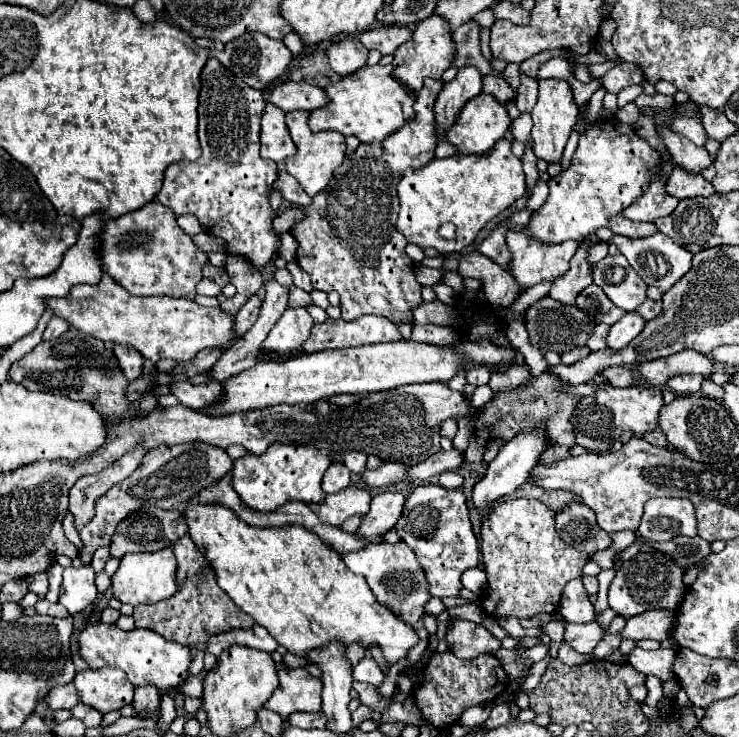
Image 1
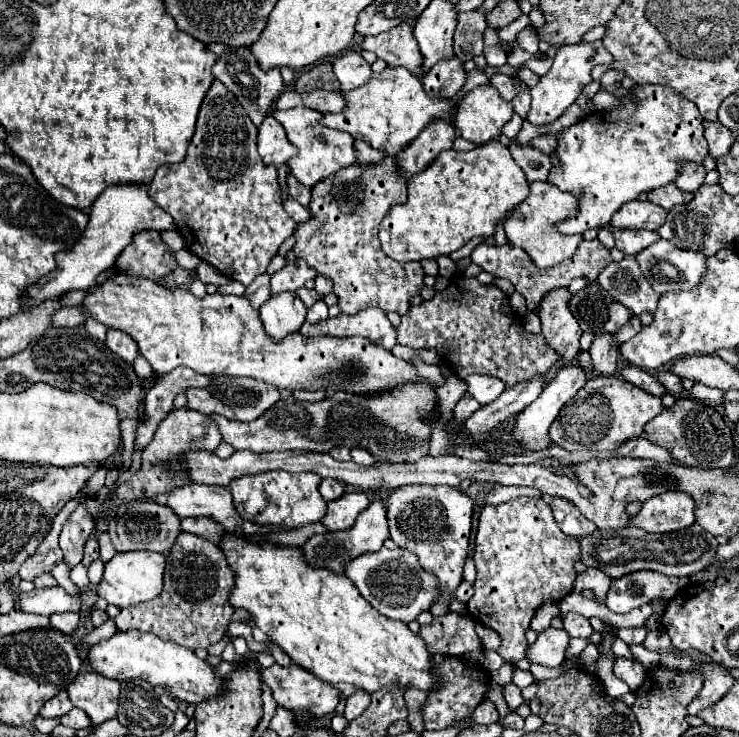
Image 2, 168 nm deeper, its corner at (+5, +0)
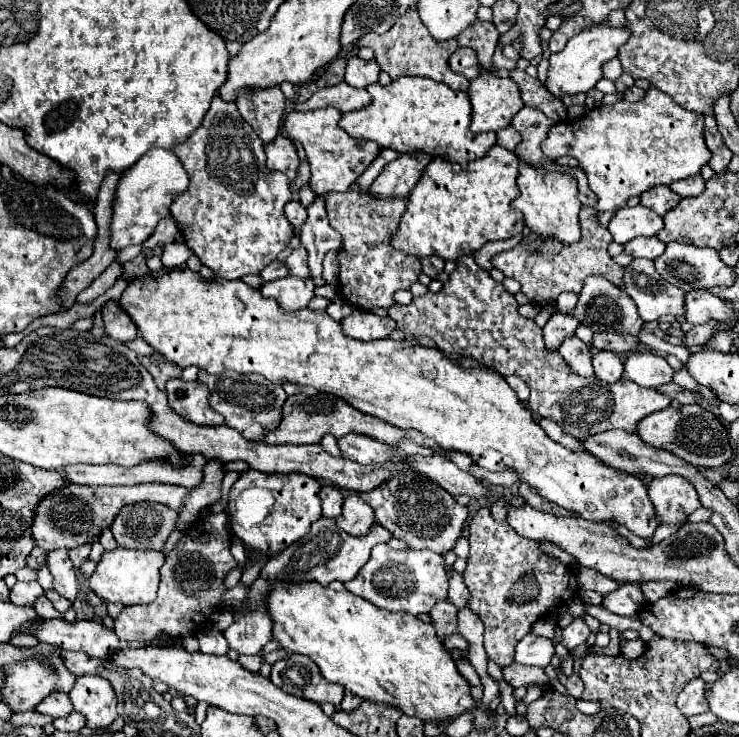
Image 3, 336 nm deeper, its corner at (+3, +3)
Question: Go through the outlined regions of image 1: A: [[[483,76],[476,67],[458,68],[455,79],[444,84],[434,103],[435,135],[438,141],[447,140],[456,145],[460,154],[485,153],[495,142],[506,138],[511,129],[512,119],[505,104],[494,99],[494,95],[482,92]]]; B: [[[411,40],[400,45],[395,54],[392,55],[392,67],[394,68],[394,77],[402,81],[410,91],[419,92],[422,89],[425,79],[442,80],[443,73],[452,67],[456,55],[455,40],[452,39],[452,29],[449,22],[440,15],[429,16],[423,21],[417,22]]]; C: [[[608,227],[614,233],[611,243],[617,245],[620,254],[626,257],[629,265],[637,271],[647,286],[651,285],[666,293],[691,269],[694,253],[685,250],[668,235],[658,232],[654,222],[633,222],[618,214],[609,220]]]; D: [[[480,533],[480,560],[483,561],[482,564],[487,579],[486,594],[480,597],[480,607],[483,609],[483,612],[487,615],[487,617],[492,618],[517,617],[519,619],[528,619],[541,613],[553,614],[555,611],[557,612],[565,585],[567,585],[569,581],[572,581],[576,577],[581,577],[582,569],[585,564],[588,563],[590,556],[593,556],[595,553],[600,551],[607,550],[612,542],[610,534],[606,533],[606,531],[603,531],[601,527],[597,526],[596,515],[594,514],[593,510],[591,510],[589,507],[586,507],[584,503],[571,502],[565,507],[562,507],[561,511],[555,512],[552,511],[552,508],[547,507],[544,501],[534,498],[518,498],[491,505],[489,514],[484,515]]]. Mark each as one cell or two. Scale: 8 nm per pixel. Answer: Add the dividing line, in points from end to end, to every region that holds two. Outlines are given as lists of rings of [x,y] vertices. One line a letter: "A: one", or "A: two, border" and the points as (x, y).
A: two, border (481, 92), (462, 107), (456, 120), (447, 130), (445, 134), (446, 139)
B: one
C: two, border (657, 232), (649, 236), (637, 238), (628, 238), (621, 234), (614, 235)
D: two, border (556, 512), (554, 516), (556, 532), (567, 542), (590, 555)

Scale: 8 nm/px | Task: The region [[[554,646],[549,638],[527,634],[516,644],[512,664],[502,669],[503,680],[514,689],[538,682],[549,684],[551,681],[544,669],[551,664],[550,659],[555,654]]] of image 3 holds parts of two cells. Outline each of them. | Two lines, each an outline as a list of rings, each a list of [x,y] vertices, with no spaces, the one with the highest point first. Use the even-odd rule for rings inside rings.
[[[527,634],[516,644],[514,662],[528,667],[540,667],[545,669],[551,664],[551,658],[555,654],[555,645],[549,638]]]
[[[512,661],[510,666],[502,669],[503,680],[511,684],[512,688],[519,688],[520,686],[527,686],[541,682],[543,685],[549,684],[550,678],[546,675],[543,668],[528,667],[520,665],[520,663]]]

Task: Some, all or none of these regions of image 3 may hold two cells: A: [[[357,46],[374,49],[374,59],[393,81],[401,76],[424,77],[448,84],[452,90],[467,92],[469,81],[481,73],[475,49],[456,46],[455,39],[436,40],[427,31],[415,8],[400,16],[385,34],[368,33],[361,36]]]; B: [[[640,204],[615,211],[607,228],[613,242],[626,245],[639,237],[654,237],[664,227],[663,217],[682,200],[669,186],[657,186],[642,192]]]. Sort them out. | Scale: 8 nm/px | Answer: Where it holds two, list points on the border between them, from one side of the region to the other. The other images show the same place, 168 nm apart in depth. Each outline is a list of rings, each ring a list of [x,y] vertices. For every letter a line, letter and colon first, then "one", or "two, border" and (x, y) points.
A: two, border (456, 46), (449, 57), (448, 65), (468, 81)
B: two, border (639, 204), (649, 207), (662, 217)

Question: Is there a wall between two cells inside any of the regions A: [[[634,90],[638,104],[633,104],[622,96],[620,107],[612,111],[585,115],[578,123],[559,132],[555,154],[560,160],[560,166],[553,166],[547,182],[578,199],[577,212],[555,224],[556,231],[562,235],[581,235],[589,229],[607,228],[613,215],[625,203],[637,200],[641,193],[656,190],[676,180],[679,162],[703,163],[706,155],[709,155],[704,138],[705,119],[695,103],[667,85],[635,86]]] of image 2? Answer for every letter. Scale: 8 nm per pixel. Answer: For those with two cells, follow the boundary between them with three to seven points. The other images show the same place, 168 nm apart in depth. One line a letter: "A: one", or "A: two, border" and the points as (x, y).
A: one

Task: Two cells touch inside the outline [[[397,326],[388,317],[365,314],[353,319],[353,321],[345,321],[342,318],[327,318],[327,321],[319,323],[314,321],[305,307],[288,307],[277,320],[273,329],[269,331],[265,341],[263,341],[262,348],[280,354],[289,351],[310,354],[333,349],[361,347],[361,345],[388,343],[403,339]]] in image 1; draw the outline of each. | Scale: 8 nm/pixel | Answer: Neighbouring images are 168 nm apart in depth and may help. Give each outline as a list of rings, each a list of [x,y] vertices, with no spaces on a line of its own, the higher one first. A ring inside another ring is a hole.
[[[288,307],[263,341],[263,350],[280,354],[289,351],[302,353],[303,343],[309,338],[315,322],[305,307]]]
[[[363,314],[353,321],[327,318],[325,322],[313,324],[309,338],[303,343],[303,352],[310,354],[400,341],[403,337],[397,326],[381,315]]]

